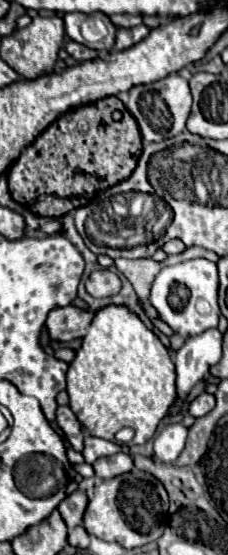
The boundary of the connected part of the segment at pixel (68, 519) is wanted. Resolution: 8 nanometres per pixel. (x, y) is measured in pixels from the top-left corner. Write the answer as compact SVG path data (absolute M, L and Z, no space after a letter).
M81 490L69 494L69 496L59 504L59 512L61 512L61 516L63 516L63 520L65 520L65 524L67 524L69 528L75 528L75 526L81 524L85 508L87 508L87 496L85 496L85 492L81 492Z

